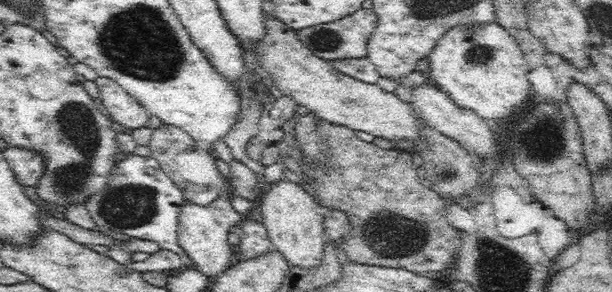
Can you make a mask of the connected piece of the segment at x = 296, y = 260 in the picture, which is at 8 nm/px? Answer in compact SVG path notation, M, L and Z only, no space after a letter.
M279 181L263 189L261 205L263 226L274 248L290 267L319 267L326 251L324 212L317 201L296 182Z

